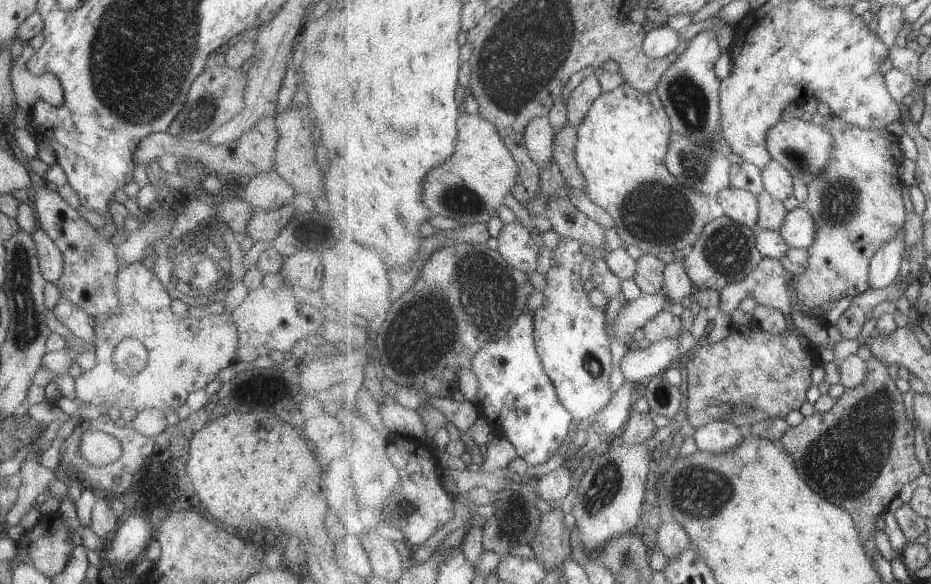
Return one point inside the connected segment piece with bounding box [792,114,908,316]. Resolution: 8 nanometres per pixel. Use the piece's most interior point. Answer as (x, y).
(858, 203)

